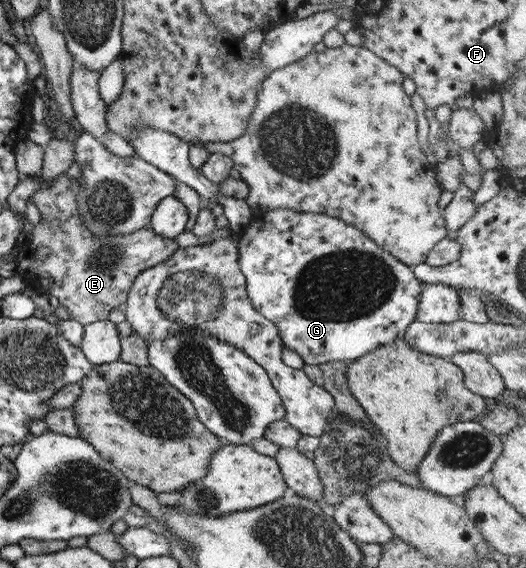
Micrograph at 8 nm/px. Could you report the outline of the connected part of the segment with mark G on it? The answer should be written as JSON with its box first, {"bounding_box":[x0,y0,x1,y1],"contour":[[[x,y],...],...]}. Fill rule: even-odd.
{"bounding_box":[235,207,422,365],"contour":[[[274,207],[268,211],[254,213],[252,221],[242,229],[242,233],[235,236],[236,248],[238,248],[238,266],[244,275],[247,297],[256,312],[259,312],[265,320],[268,320],[277,331],[282,345],[287,350],[294,352],[308,365],[316,365],[332,361],[354,361],[364,354],[380,346],[401,339],[406,328],[415,321],[416,307],[422,284],[412,274],[411,267],[402,264],[397,258],[380,248],[372,239],[366,237],[358,227],[344,223],[340,219],[326,214],[314,214],[310,212],[294,211],[286,207]]]}

